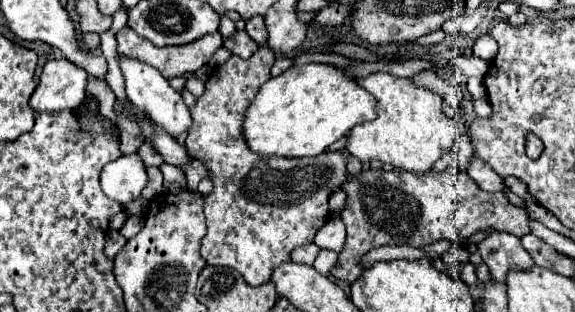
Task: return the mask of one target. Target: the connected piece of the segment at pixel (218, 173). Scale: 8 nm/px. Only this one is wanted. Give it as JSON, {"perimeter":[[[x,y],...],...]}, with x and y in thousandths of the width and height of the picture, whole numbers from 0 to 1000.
{"perimeter":[[[466,154],[445,160],[431,192],[417,179],[400,179],[400,192],[386,205],[362,250],[358,295],[330,346],[337,397],[323,442],[327,494],[355,519],[372,583],[372,609],[362,628],[355,628],[355,692],[358,692],[362,744],[348,776],[351,782],[348,814],[362,846],[379,846],[414,865],[424,885],[424,897],[438,917],[463,910],[473,891],[473,872],[487,846],[504,833],[508,801],[539,782],[550,744],[570,712],[574,692],[570,641],[602,583],[605,506],[612,500],[605,481],[581,481],[536,506],[477,506],[477,500],[452,500],[431,474],[421,429],[428,353],[445,314],[452,276],[470,256],[470,218],[477,192],[480,192],[477,167]]]}

